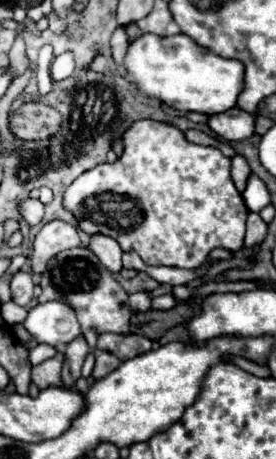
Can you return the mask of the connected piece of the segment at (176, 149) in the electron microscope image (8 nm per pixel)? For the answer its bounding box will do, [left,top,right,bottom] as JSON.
[63,119,247,271]

